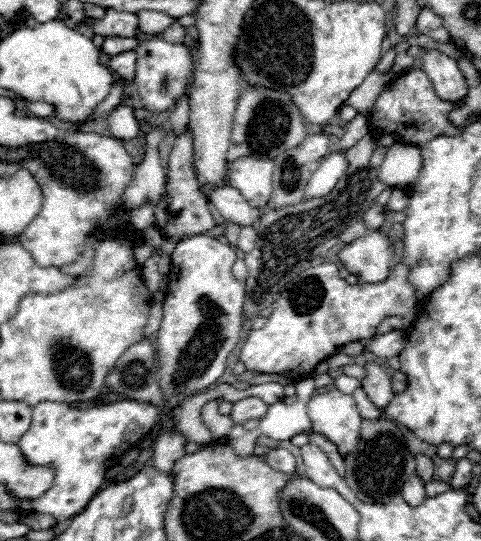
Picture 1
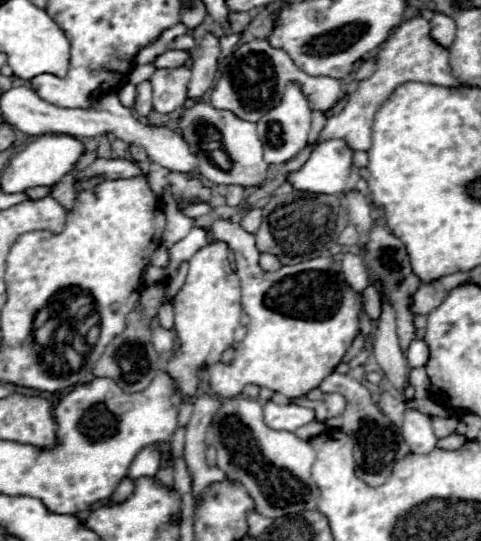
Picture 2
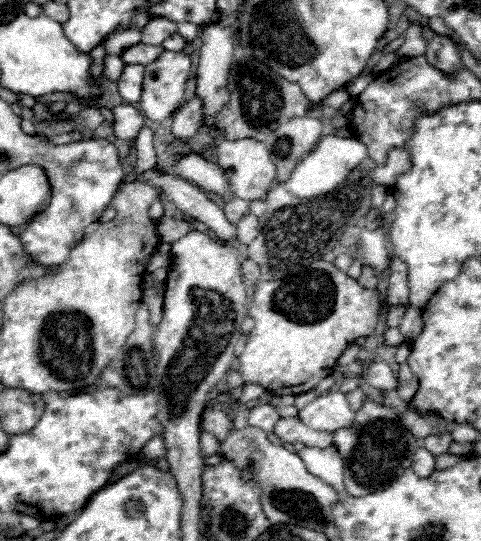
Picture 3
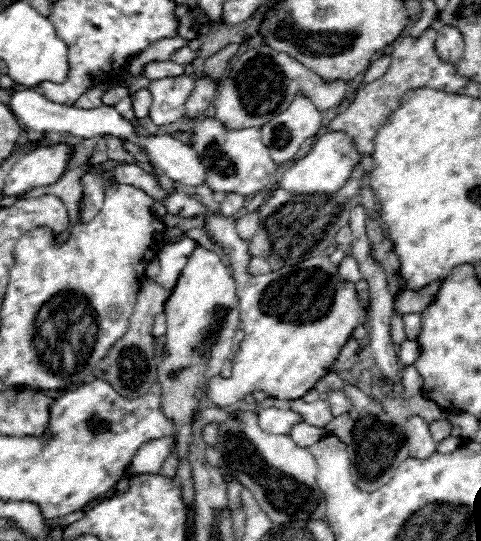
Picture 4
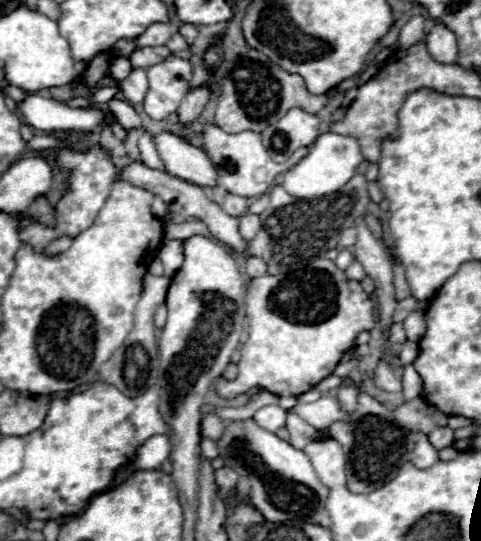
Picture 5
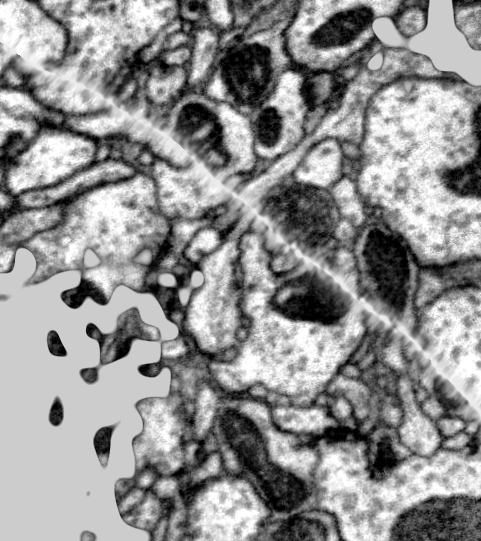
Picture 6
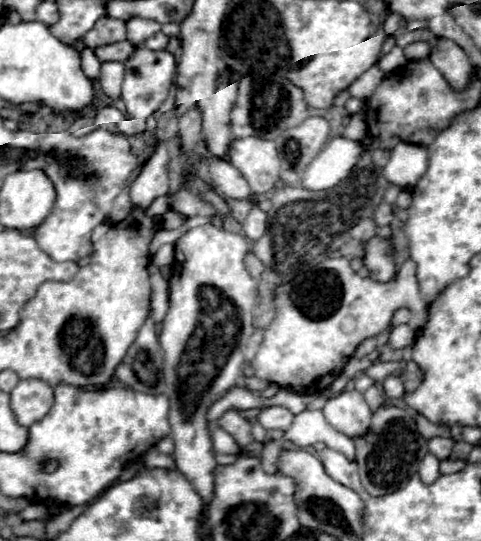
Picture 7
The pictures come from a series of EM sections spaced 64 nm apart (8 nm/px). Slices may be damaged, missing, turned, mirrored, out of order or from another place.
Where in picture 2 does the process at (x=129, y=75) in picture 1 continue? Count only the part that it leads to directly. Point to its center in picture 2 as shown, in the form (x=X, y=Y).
(x=143, y=104)

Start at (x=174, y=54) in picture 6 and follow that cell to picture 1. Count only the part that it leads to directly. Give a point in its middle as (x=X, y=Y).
(x=114, y=46)

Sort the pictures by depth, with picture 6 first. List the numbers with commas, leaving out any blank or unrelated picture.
6, 2, 4, 5, 3, 7, 1

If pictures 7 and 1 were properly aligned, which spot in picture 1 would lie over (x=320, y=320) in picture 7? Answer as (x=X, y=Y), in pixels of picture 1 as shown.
(x=305, y=319)

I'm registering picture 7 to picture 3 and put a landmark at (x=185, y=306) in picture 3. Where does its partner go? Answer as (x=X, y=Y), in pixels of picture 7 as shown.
(x=193, y=301)

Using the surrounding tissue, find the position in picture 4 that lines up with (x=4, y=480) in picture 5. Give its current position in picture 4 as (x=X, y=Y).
(x=5, y=479)

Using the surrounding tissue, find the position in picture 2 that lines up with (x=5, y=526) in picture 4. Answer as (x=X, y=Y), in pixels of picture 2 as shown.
(x=4, y=527)

